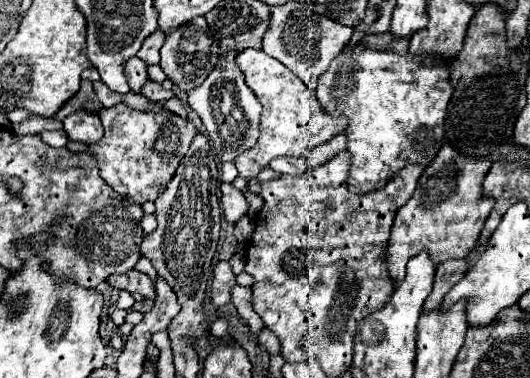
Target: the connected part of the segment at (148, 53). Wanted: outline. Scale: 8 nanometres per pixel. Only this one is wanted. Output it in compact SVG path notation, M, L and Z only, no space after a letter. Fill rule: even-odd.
M157 29L155 33L151 33L145 41L143 41L143 47L139 49L137 57L141 57L147 65L153 65L153 63L159 63L159 49L165 41L165 35Z

